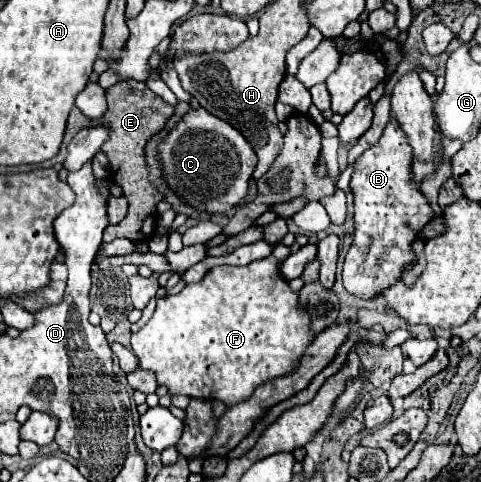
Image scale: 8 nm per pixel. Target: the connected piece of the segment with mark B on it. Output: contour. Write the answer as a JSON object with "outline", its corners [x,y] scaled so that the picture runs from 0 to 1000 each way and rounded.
{"outline":[[[821,247],[805,255],[788,297],[767,305],[738,334],[730,367],[730,396],[738,409],[738,488],[713,546],[713,591],[742,616],[767,620],[834,579],[838,554],[863,537],[854,504],[900,454],[900,434],[888,425],[850,359],[854,334],[859,313],[850,313],[850,293]]]}

